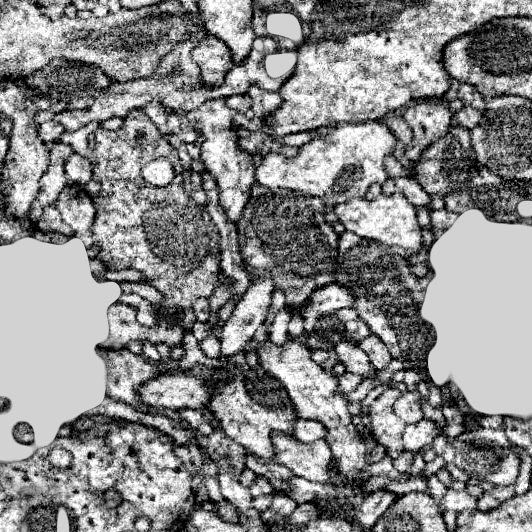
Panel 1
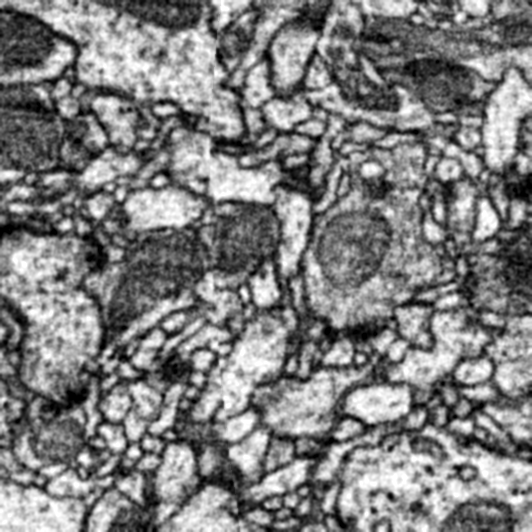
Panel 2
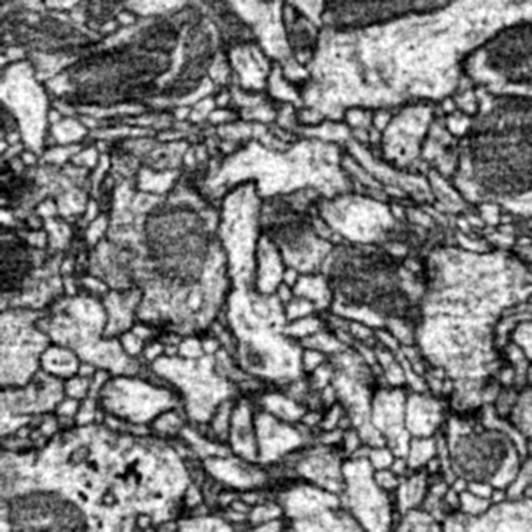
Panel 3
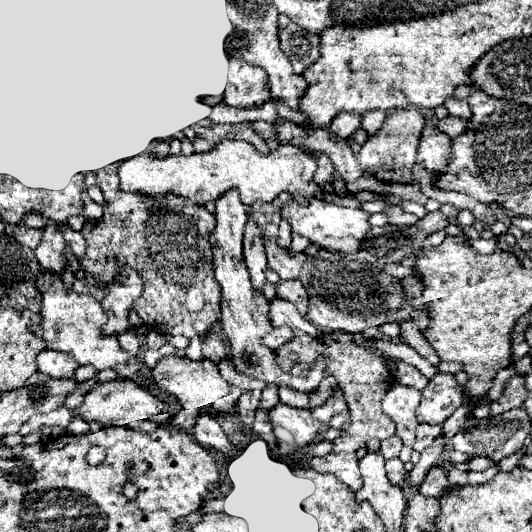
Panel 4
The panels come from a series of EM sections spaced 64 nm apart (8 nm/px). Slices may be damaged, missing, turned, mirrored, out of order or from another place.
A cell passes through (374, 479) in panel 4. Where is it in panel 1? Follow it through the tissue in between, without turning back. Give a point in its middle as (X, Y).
(316, 395)

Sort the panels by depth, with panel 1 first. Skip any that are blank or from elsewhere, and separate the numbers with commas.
1, 2, 3, 4

